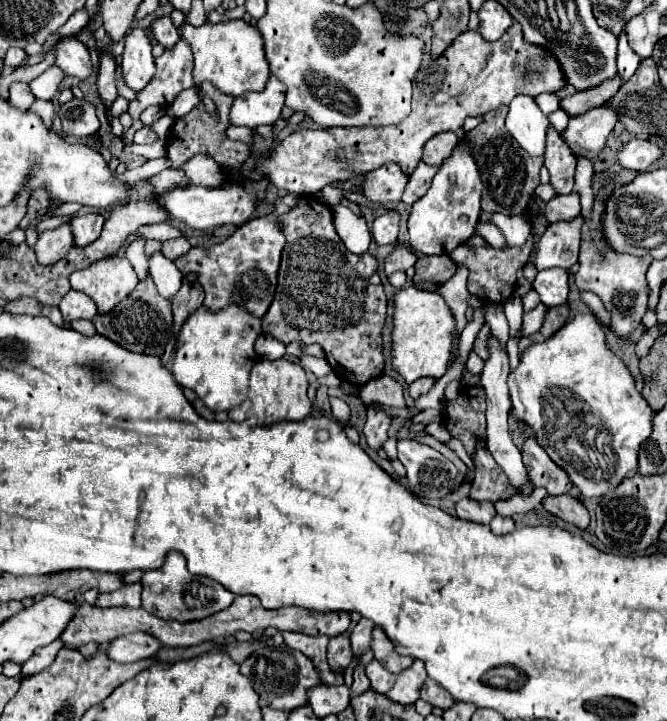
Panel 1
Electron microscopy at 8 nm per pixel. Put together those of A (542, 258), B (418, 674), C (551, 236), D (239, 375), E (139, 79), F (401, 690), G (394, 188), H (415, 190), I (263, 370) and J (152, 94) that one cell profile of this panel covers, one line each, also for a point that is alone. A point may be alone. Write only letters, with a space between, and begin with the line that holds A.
A C
B F
D
E
G
H
I
J

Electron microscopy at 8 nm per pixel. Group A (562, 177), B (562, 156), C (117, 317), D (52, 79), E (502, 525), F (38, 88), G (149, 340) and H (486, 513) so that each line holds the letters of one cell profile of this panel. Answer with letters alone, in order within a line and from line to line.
A B
C G
D F
E
H

